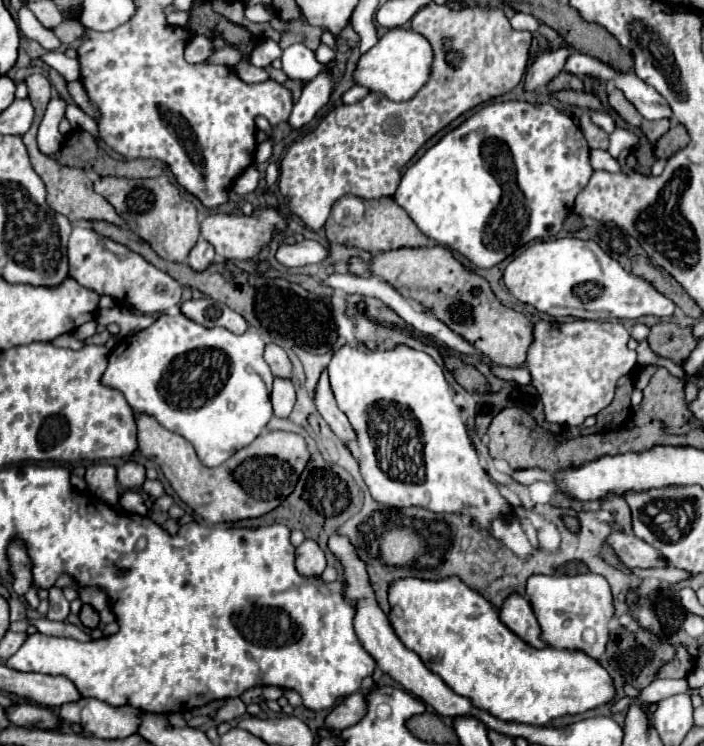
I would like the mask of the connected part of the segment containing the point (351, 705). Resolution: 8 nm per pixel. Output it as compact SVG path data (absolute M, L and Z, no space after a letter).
M353 693L349 697L345 697L327 717L325 717L325 727L331 729L347 729L351 725L355 725L357 721L361 721L361 717L365 715L367 703L365 703L365 695L363 693Z

